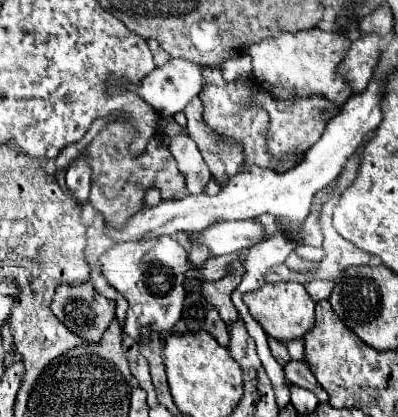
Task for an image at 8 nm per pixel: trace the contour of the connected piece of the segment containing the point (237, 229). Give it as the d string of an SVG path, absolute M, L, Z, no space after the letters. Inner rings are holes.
M243 219L211 225L209 229L197 235L197 241L209 247L211 257L217 257L225 253L249 251L253 245L265 241L265 237L267 233L259 221Z

